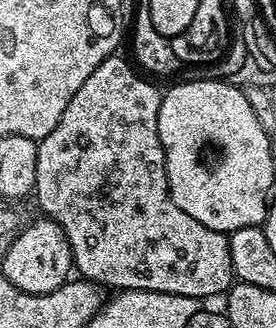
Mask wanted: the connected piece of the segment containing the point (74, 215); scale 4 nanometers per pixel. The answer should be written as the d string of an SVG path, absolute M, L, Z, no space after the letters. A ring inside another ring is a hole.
M113 56L102 60L102 64L98 64L98 68L94 68L94 72L90 72L86 84L82 84L82 88L78 88L78 92L74 92L74 100L70 100L70 104L66 104L66 112L62 112L62 120L58 120L58 124L54 124L54 132L50 132L44 138L39 139L36 148L38 172L36 173L34 199L36 198L37 204L44 209L41 211L62 228L62 232L72 249L72 265L78 271L78 274L80 270L79 277L81 279L97 283L104 288L116 286L112 288L117 291L149 290L163 294L190 296L197 300L212 298L215 294L220 293L220 295L223 295L234 282L228 235L206 228L206 224L198 224L198 220L194 220L194 216L186 216L186 212L182 212L182 208L178 208L178 204L174 204L168 187L164 149L158 136L158 108L162 97L161 87L151 86L148 83L151 81L147 77L141 76L137 67L127 57L125 57L126 59L120 57Z

